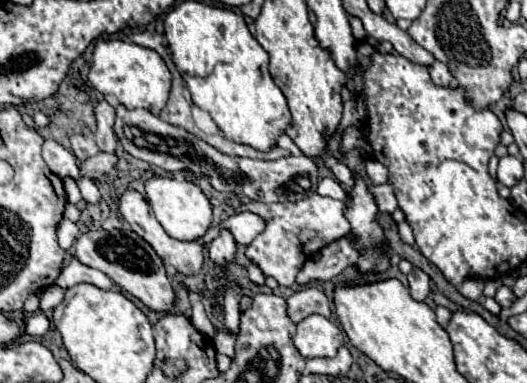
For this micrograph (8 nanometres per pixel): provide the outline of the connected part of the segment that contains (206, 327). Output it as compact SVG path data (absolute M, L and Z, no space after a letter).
M190 292L190 304L192 304L192 310L194 310L194 314L192 314L192 324L202 332L202 334L206 334L208 338L214 338L214 326L212 326L212 322L206 318L206 312L204 312L204 306L202 306L202 302L200 302L200 296L198 294L194 294L194 292Z

